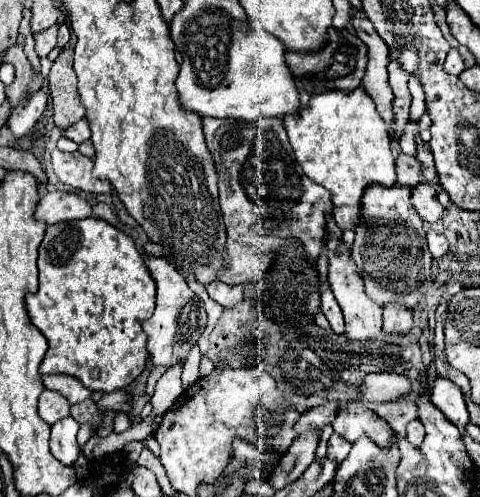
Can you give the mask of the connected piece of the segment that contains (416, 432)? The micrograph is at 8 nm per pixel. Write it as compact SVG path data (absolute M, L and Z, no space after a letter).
M414 419L414 421L408 423L406 439L408 439L414 447L418 447L418 445L424 441L424 425L422 425L418 419Z

